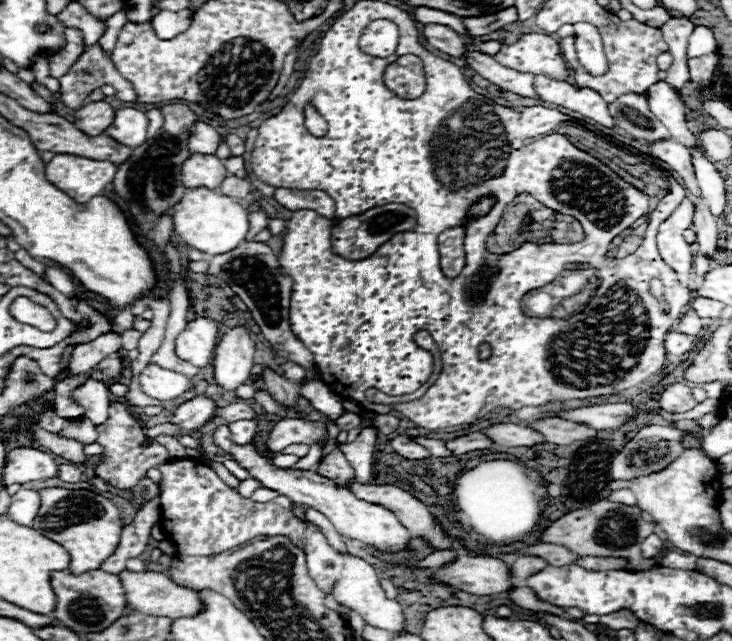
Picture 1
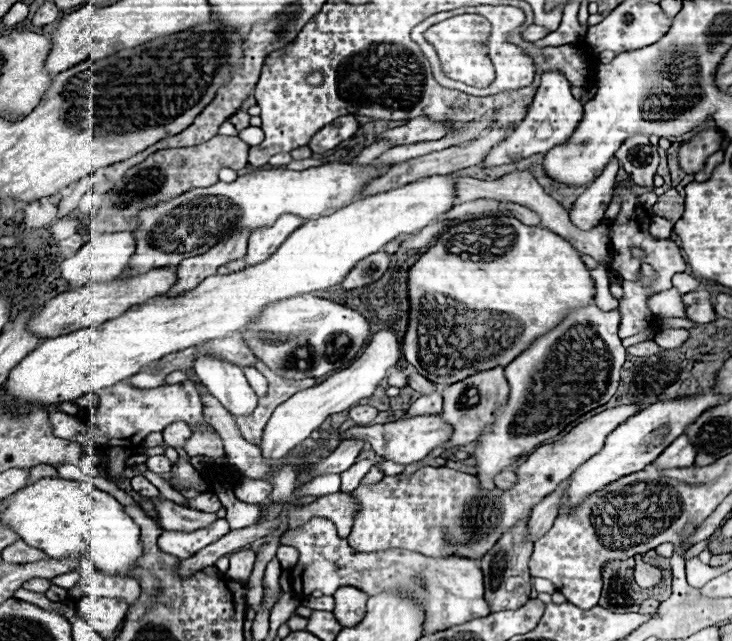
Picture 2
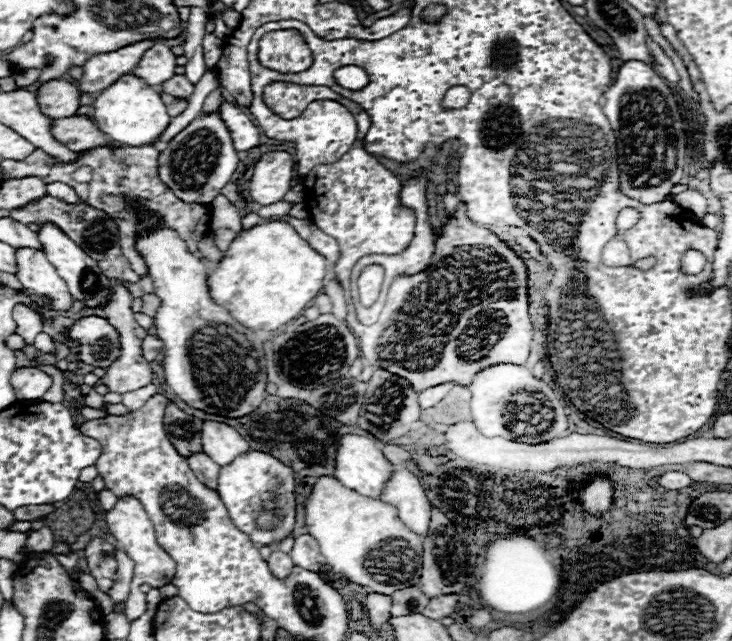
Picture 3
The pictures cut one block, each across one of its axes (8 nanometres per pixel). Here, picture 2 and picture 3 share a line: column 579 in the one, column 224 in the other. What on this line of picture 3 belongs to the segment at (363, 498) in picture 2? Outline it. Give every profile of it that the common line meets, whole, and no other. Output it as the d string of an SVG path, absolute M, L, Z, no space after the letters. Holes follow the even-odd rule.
M204 422L202 426L202 446L204 452L218 464L228 466L236 456L250 450L248 442L230 426L220 422Z

